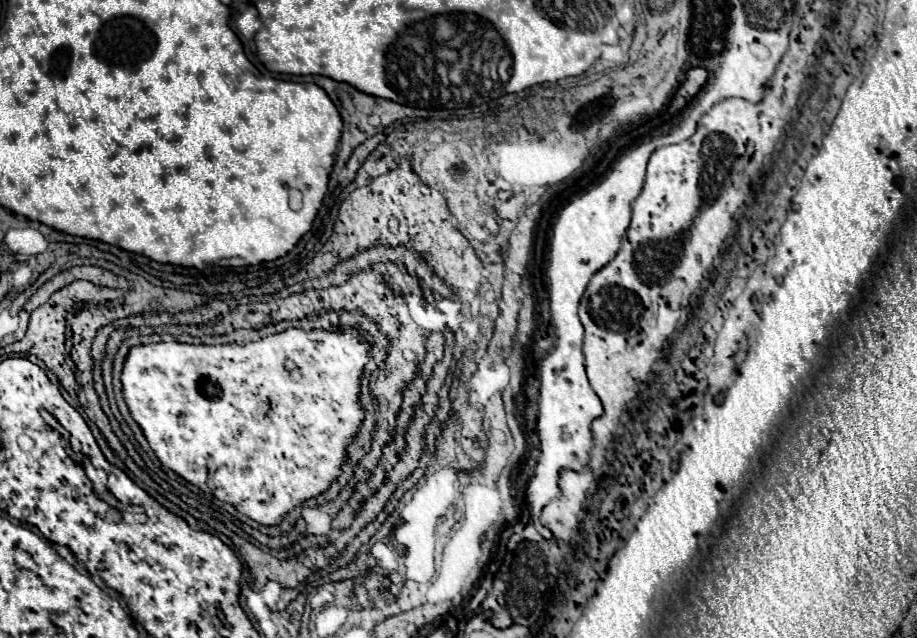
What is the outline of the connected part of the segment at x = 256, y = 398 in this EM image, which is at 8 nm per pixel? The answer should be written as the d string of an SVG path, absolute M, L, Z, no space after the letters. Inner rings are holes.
M289 328L287 332L263 338L253 344L245 346L191 346L191 344L179 344L179 342L161 342L161 344L143 344L129 350L121 374L123 382L123 396L131 410L131 416L135 422L143 428L145 438L157 458L183 476L187 482L195 484L203 492L211 492L215 498L233 504L241 514L249 516L251 520L273 526L279 524L281 518L299 502L321 494L327 490L327 486L339 476L339 466L345 458L347 444L355 438L359 424L363 420L363 410L357 402L359 396L359 378L363 364L367 362L367 350L369 344L361 340L361 334L357 330L353 332L327 332L327 330L301 330L301 328Z

